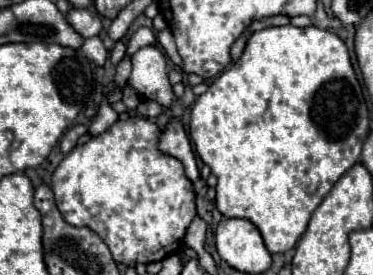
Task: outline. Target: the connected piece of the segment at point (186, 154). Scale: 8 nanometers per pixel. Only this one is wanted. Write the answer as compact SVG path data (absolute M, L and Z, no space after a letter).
M170 122L168 128L162 132L162 138L160 138L160 150L164 154L170 154L174 158L178 158L184 168L186 168L186 174L190 180L196 180L200 174L198 174L198 166L196 162L195 153L192 150L191 142L182 124L180 122Z

